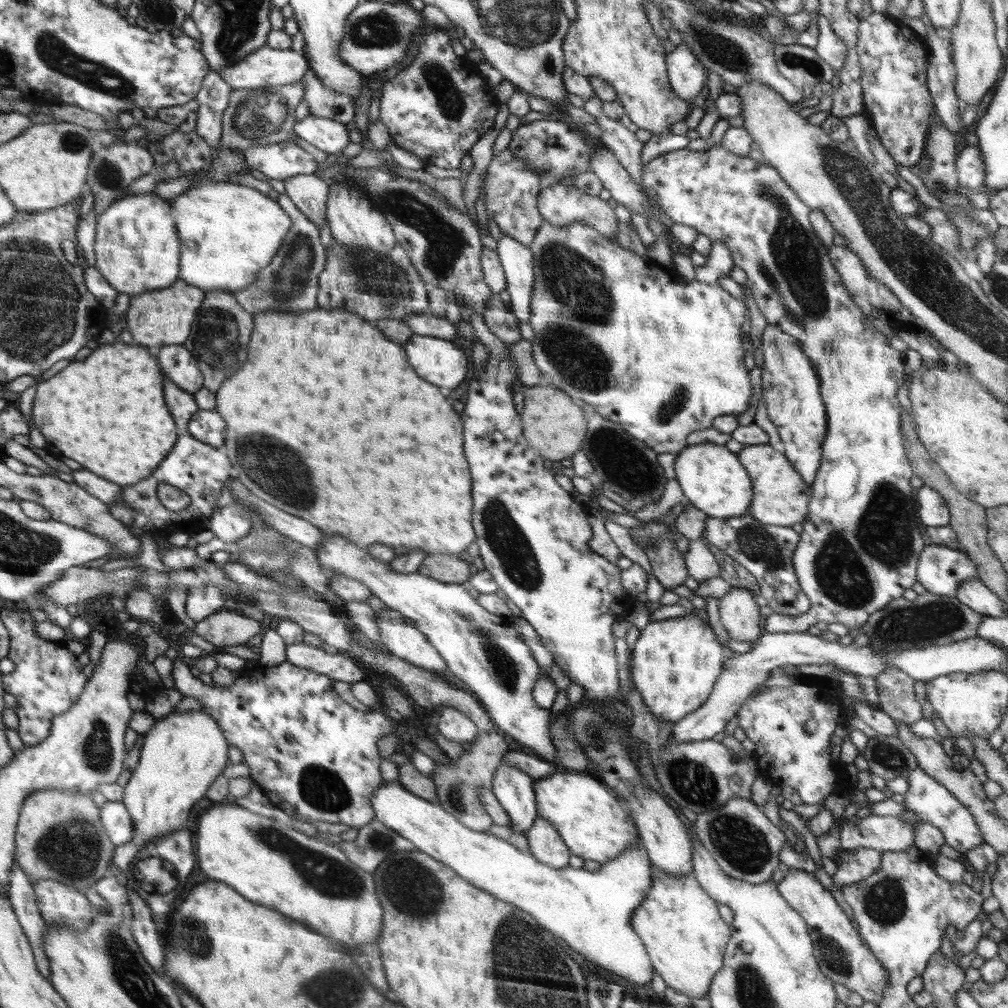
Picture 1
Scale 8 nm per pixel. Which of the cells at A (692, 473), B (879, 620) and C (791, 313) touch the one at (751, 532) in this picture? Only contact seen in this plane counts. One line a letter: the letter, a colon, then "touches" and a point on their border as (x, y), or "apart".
A: touches (727, 517)
B: apart
C: touches (798, 582)

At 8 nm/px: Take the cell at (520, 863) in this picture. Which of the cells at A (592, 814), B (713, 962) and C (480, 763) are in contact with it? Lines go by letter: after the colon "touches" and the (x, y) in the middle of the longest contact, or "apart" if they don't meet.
A: touches (621, 851)
B: touches (633, 913)
C: touches (459, 820)

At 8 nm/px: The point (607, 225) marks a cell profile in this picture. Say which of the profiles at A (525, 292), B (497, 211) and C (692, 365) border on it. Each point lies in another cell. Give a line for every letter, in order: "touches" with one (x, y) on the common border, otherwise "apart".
A: apart
B: touches (537, 207)
C: touches (583, 224)

